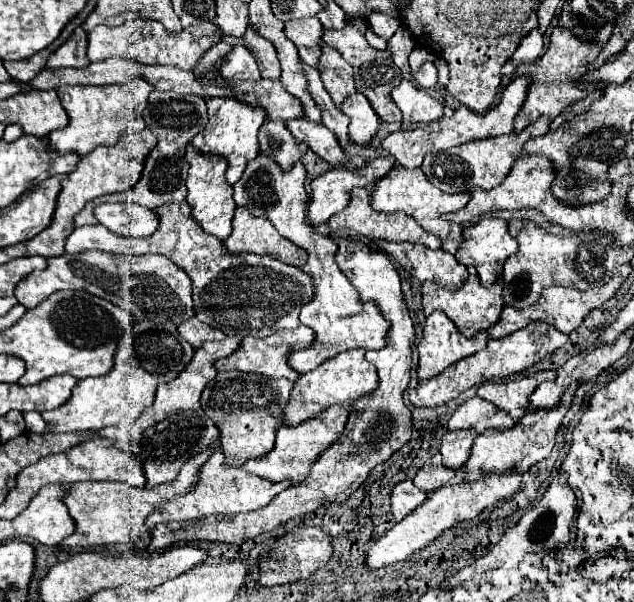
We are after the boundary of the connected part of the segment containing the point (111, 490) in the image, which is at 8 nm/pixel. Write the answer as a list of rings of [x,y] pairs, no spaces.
[[[212,451],[198,453],[198,457],[190,459],[178,473],[178,477],[170,483],[156,485],[154,489],[134,489],[126,483],[116,481],[86,481],[86,483],[72,483],[66,489],[66,495],[62,497],[64,505],[68,507],[70,517],[76,525],[76,535],[84,537],[82,547],[94,547],[94,545],[128,545],[130,551],[144,551],[150,543],[150,533],[144,525],[146,515],[150,515],[150,509],[162,501],[170,501],[178,495],[186,495],[198,481],[196,473],[204,465]]]

